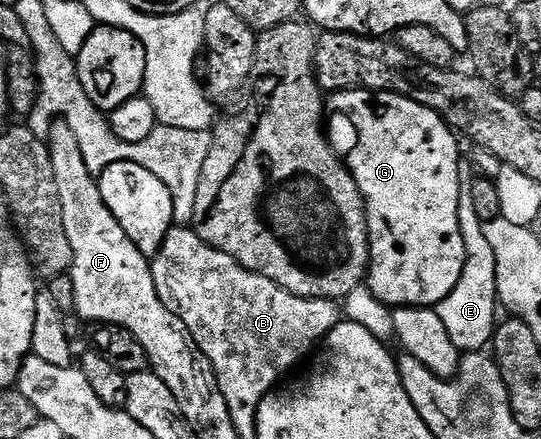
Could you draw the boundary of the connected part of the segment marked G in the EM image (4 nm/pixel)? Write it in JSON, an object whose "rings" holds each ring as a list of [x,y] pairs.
{"rings":[[[352,88],[350,92],[335,92],[328,97],[327,108],[330,113],[342,112],[349,116],[353,123],[353,128],[357,131],[357,141],[353,144],[353,149],[347,155],[349,172],[355,178],[359,190],[365,199],[365,213],[369,215],[369,270],[367,273],[367,285],[373,292],[375,299],[390,309],[395,308],[433,308],[443,302],[445,298],[456,288],[456,284],[463,274],[465,266],[465,250],[463,234],[460,233],[459,222],[459,198],[460,180],[459,164],[463,159],[463,153],[457,149],[458,137],[454,129],[445,122],[445,117],[439,115],[435,110],[423,106],[406,96],[400,96],[398,92],[371,92],[364,88]]]}

